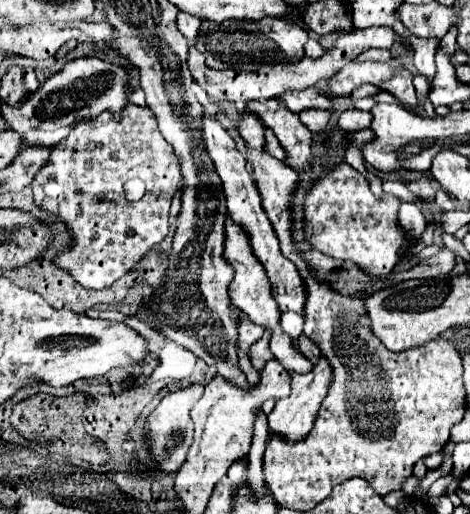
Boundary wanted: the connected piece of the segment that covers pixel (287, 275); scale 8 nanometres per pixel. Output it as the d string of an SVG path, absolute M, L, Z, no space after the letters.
M203 117L203 139L205 139L207 153L211 155L211 159L215 163L215 171L221 177L221 185L223 185L223 193L225 193L225 199L227 199L229 217L247 233L249 245L251 245L255 257L265 267L267 277L271 281L273 299L277 301L281 311L295 311L295 313L303 315L303 307L307 303L305 281L299 275L299 271L293 265L293 261L283 257L283 253L279 249L277 235L275 235L275 231L273 231L273 227L271 227L271 223L269 223L269 219L267 219L267 215L263 211L263 205L261 205L261 199L259 199L259 191L255 187L255 179L247 171L245 157L239 153L235 141L229 137L229 133L215 119Z

